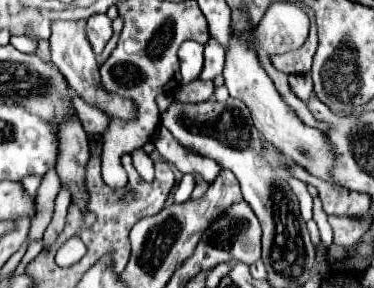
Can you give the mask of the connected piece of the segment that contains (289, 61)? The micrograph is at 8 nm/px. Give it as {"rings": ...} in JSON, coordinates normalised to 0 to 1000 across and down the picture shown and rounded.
{"rings":[[[840,63],[829,69],[829,118],[797,174],[757,188],[751,194],[727,194],[725,208],[735,236],[765,257],[824,257],[834,233],[845,181],[845,90]]]}

